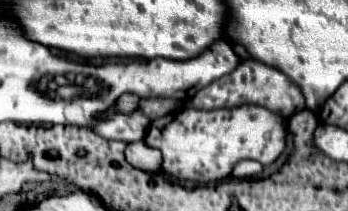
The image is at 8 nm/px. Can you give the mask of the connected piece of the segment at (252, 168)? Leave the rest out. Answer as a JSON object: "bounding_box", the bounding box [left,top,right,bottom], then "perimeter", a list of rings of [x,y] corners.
{"bounding_box":[234,161,262,177],"perimeter":[[[238,161],[236,165],[234,165],[234,177],[254,177],[254,175],[258,175],[262,171],[262,165],[258,163],[258,161]]]}

